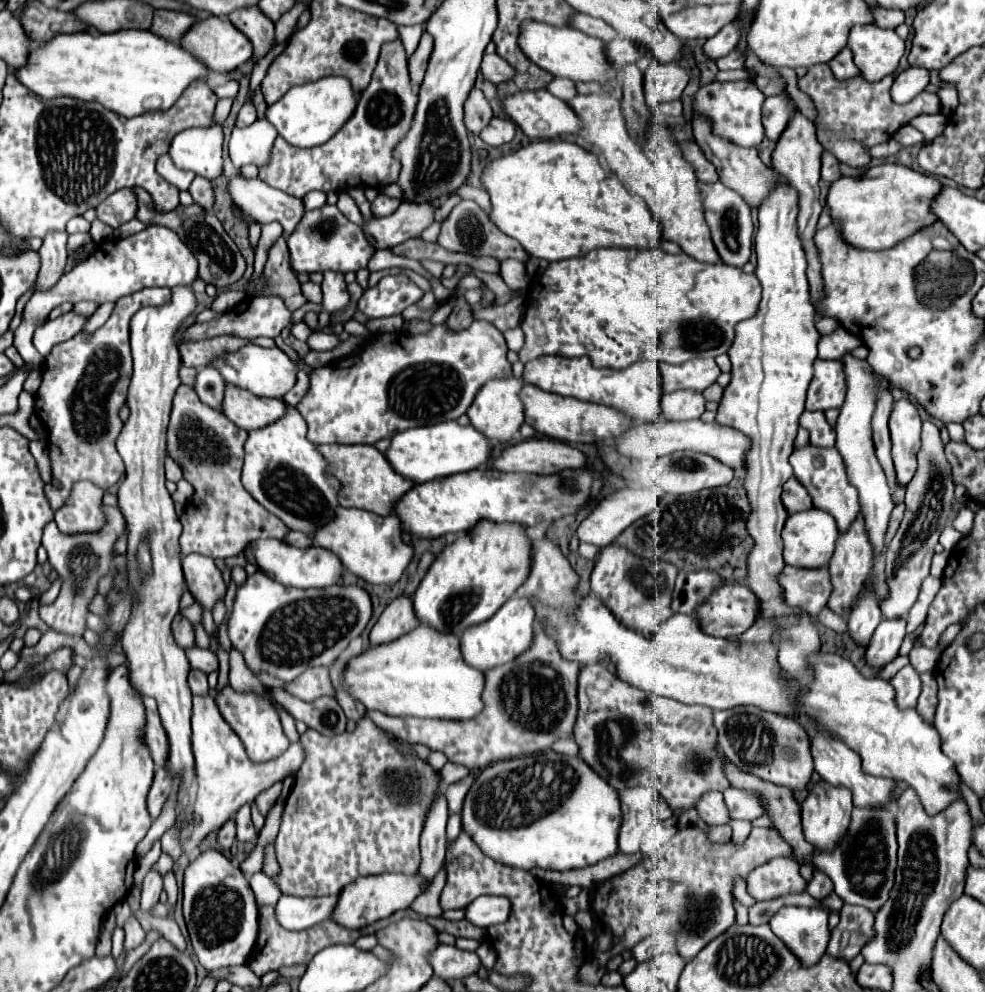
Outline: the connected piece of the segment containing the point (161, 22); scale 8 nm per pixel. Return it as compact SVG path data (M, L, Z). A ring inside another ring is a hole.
M156 9L154 11L154 19L150 25L150 31L156 33L158 37L164 37L166 41L178 43L180 37L188 31L188 27L194 23L196 19L188 13L180 13L180 11L164 11L164 9Z

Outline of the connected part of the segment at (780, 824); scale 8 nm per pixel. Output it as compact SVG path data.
M724 757L724 761L722 761L722 765L724 765L724 767L722 767L722 769L724 769L724 775L726 775L726 779L730 781L732 787L742 789L742 791L752 791L752 793L756 793L756 795L760 797L760 801L762 801L762 805L764 805L764 809L766 809L766 815L768 815L770 821L772 821L772 827L774 827L774 829L778 831L778 835L792 847L792 855L794 855L796 859L800 859L804 865L810 865L810 863L806 863L806 857L814 853L814 845L804 839L802 823L800 823L800 805L796 803L794 793L792 793L788 787L780 787L780 785L774 785L774 783L770 783L770 781L764 781L764 779L752 775L752 773L740 771L740 769L738 769L732 761L728 761L726 757Z

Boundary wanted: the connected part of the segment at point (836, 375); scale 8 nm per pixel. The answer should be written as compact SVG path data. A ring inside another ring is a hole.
M814 361L814 377L808 387L806 409L808 411L826 411L838 409L844 403L846 379L842 373L842 363L838 361Z

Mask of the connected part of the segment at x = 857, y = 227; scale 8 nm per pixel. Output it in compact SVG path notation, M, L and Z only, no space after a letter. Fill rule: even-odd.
M882 163L870 167L858 177L842 177L830 185L828 205L832 219L840 223L842 237L860 249L882 251L902 243L914 233L938 221L932 213L932 201L940 195L942 183L936 177L922 175L904 165Z

